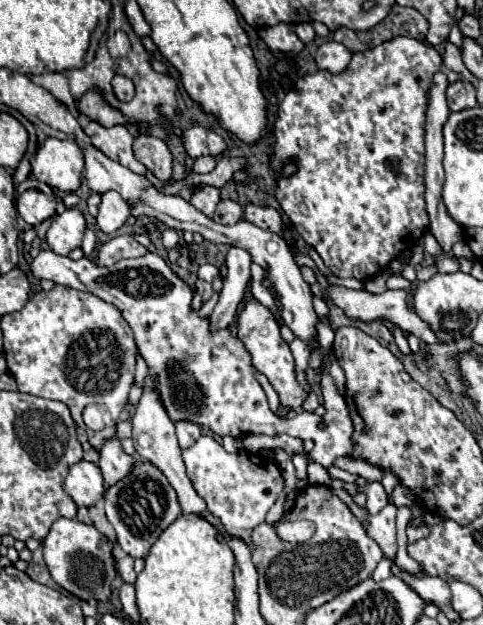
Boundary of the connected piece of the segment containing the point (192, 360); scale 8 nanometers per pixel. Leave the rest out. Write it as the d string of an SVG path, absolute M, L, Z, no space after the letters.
M41 250L31 264L31 272L37 278L49 278L55 284L63 284L75 290L85 290L113 306L123 314L133 330L139 354L145 358L149 372L157 376L157 392L161 394L167 414L177 420L191 420L207 426L217 436L241 438L245 434L291 434L297 438L311 438L315 452L311 458L321 466L331 466L335 458L349 456L349 438L353 434L353 422L349 422L345 398L339 394L335 380L321 368L319 376L325 414L315 416L309 412L297 414L291 420L279 418L269 410L267 398L253 374L251 356L239 338L233 338L229 330L209 334L207 318L201 320L197 310L191 310L193 290L177 278L169 264L147 252L139 258L123 258L113 266L97 266L89 258L71 260L59 256L53 250Z

